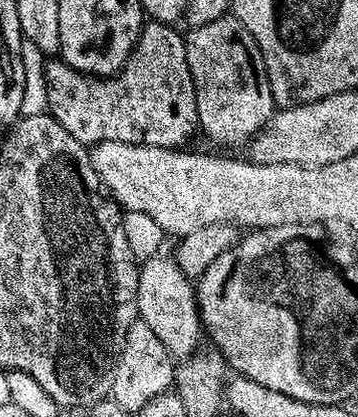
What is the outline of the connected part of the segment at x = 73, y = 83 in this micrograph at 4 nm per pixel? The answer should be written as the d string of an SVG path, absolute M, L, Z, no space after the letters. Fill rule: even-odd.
M149 22L130 61L117 76L110 78L86 75L67 67L62 61L47 64L47 77L54 84L54 102L51 114L80 144L93 147L104 143L129 143L139 147L157 147L174 151L187 148L188 142L200 131L198 97L194 77L188 64L188 44L175 26Z

